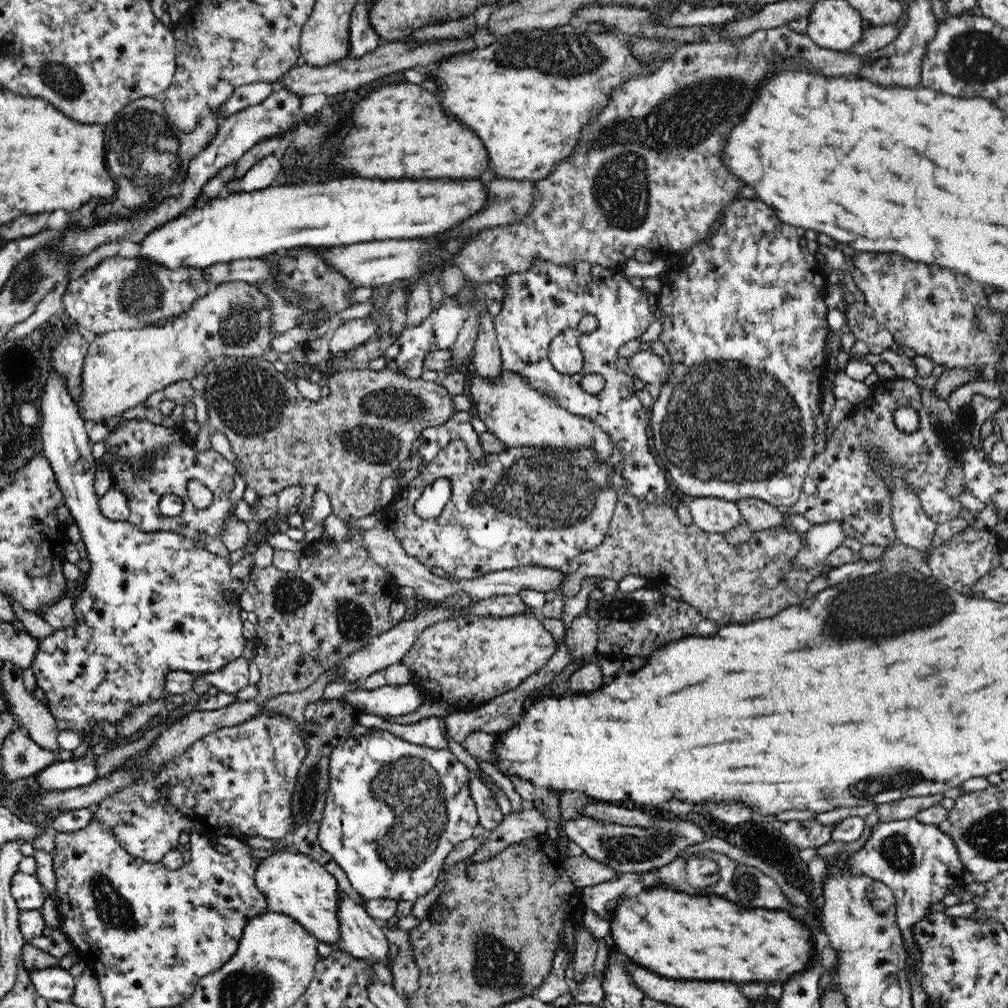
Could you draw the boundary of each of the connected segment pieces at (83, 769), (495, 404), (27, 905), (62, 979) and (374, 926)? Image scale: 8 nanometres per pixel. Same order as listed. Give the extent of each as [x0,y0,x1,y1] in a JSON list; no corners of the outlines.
[[34,751,98,791],[467,370,614,464],[11,871,44,911],[28,966,76,1002],[338,893,392,966]]

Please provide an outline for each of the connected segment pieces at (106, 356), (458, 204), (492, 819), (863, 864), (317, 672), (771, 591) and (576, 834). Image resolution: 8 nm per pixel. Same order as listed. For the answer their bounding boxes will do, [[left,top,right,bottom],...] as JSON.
[[77,281,278,426],[138,178,487,269],[468,774,504,833],[847,817,962,954],[244,525,400,699],[562,495,827,627],[562,814,706,872]]

